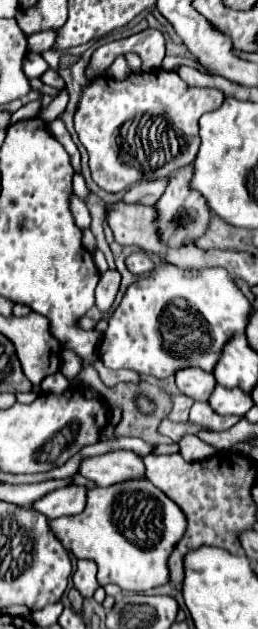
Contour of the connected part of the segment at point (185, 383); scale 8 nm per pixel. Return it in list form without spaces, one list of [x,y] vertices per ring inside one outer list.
[[[182,368],[176,372],[176,386],[192,400],[208,400],[216,380],[212,372],[202,372],[202,368]]]

